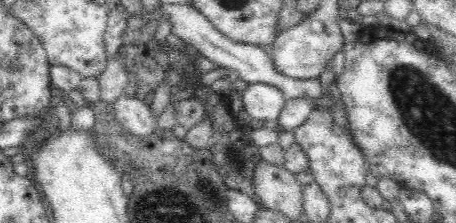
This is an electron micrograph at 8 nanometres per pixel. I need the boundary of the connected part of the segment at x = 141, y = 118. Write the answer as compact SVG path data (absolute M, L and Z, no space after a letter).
M123 94L114 101L113 114L122 127L139 139L147 139L155 133L156 117L143 100Z

